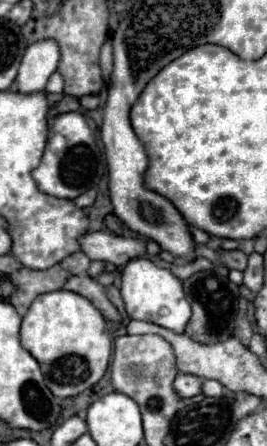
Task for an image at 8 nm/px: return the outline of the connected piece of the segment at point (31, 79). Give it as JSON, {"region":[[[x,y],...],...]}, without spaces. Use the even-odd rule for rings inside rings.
{"region":[[[46,39],[28,45],[16,77],[18,93],[22,95],[42,93],[46,89],[50,75],[58,69],[58,61],[60,61],[60,51],[56,41]]]}

